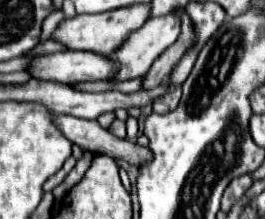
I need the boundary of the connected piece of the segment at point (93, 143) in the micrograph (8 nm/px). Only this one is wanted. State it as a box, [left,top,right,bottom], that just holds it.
[55,115,151,169]

